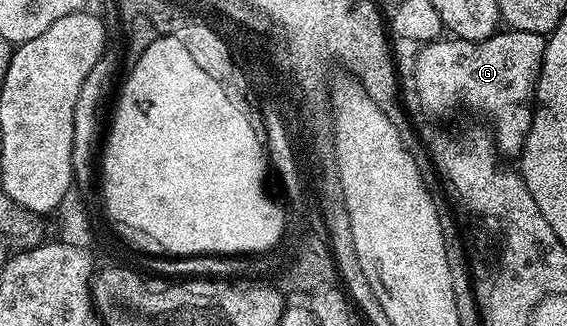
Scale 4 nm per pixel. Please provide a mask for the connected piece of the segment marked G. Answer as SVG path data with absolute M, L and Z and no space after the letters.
M511 29L497 30L496 34L492 35L488 39L482 40L480 43L472 43L469 39L457 39L455 37L441 37L434 43L425 43L419 48L420 51L416 55L416 64L412 67L412 75L416 78L416 91L420 94L420 99L433 111L436 115L444 115L447 111L452 110L458 106L459 103L464 103L468 99L468 103L476 111L485 111L486 114L492 118L492 127L496 130L494 133L494 142L501 152L512 151L512 153L518 153L524 148L524 142L528 136L528 130L532 124L532 112L534 110L534 104L536 102L536 82L540 76L540 70L542 69L542 61L544 60L544 44L546 42L545 36L538 33L526 33L525 31L513 31Z

